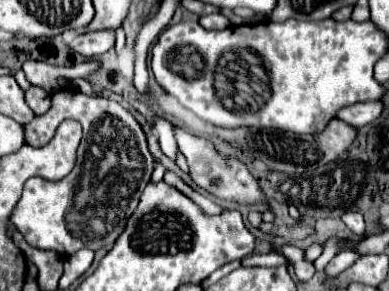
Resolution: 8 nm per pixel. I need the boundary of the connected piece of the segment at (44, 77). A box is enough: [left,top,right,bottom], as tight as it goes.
[22,59,97,93]

